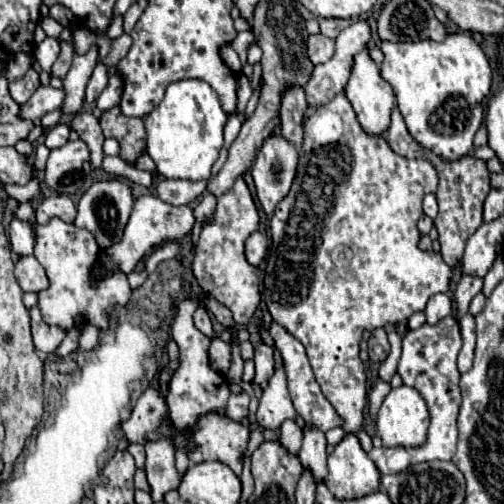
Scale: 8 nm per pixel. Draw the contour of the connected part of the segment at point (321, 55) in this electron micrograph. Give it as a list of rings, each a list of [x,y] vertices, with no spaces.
[[[315,34],[309,36],[307,40],[307,56],[313,64],[321,64],[327,62],[331,58],[331,54],[335,52],[335,42],[323,34]]]

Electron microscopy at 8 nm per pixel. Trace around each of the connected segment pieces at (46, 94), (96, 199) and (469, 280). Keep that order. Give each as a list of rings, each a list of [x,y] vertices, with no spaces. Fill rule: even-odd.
[[[39,86],[35,90],[35,94],[21,104],[19,110],[19,118],[21,120],[37,120],[41,116],[45,116],[47,112],[59,108],[63,104],[63,90],[51,88],[51,86]]]
[[[119,180],[97,182],[81,196],[81,200],[77,204],[75,226],[87,228],[97,238],[101,248],[109,248],[123,238],[123,228],[127,226],[129,214],[131,214],[131,190],[129,190],[129,186],[125,186]]]
[[[463,274],[457,288],[455,288],[455,300],[457,300],[457,308],[459,308],[459,318],[467,312],[469,308],[469,302],[475,294],[479,294],[483,288],[483,278],[479,276],[469,276],[469,274]]]

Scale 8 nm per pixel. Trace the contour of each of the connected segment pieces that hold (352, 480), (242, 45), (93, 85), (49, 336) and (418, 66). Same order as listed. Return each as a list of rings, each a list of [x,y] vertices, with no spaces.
[[[347,434],[327,458],[329,474],[325,486],[337,500],[361,498],[379,490],[379,470],[361,448],[355,434]]]
[[[239,32],[237,38],[231,42],[231,46],[233,46],[233,50],[239,54],[241,62],[247,60],[247,50],[249,50],[251,44],[255,44],[255,36],[253,36],[251,32]]]
[[[97,62],[91,78],[89,78],[89,84],[87,84],[87,92],[85,92],[85,102],[91,104],[99,98],[99,94],[103,92],[103,88],[107,86],[109,82],[109,68],[103,64],[103,62]]]
[[[35,306],[29,310],[29,316],[31,316],[31,332],[35,348],[43,352],[55,352],[61,340],[65,338],[65,332],[59,330],[59,326],[47,326]]]
[[[449,34],[443,42],[383,42],[381,50],[385,54],[381,74],[391,84],[399,110],[405,118],[411,136],[433,154],[445,160],[459,160],[473,150],[473,138],[483,122],[483,98],[491,90],[491,68],[479,48],[479,44],[467,34]]]

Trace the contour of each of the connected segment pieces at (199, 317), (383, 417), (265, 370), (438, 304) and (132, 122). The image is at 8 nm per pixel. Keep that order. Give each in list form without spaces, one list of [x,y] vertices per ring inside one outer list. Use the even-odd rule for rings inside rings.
[[[199,306],[197,310],[195,310],[195,326],[205,334],[205,336],[213,336],[213,324],[211,324],[211,318],[209,318],[209,314],[207,314],[207,310],[203,308],[203,306]]]
[[[399,386],[385,396],[377,414],[377,434],[381,436],[383,446],[421,446],[427,440],[427,428],[427,404],[417,390]]]
[[[259,344],[257,348],[255,348],[255,384],[257,386],[261,386],[263,390],[267,388],[267,382],[269,382],[269,378],[273,376],[273,364],[275,364],[275,360],[273,360],[273,350],[267,346],[267,344]]]
[[[435,294],[435,296],[429,298],[427,308],[425,308],[427,324],[437,324],[449,314],[453,314],[453,302],[447,294]]]
[[[117,106],[103,112],[101,128],[105,138],[115,138],[119,142],[119,158],[127,164],[135,164],[137,158],[147,150],[143,120],[123,116],[123,112]]]

